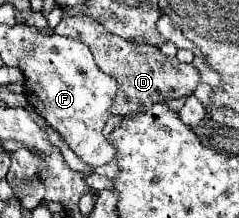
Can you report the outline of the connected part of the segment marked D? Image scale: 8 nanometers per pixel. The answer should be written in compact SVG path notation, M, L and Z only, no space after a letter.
M90 16L62 18L62 22L56 26L56 32L62 34L62 36L76 38L76 40L88 44L98 68L104 74L112 76L120 84L110 114L128 116L128 114L134 114L134 112L148 110L154 102L190 96L200 82L200 74L194 66L180 64L176 58L164 56L156 46L146 46L146 44L136 44L136 42L122 40L120 36L106 32L106 28Z

